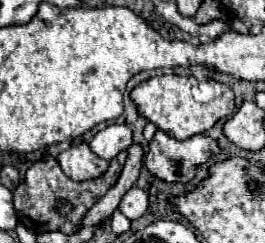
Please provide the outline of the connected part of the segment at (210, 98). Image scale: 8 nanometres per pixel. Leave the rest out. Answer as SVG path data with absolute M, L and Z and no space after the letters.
M170 74L148 78L130 92L130 98L142 116L176 140L188 140L196 134L204 134L220 118L234 112L234 92L226 84L216 80L198 80L194 76Z

